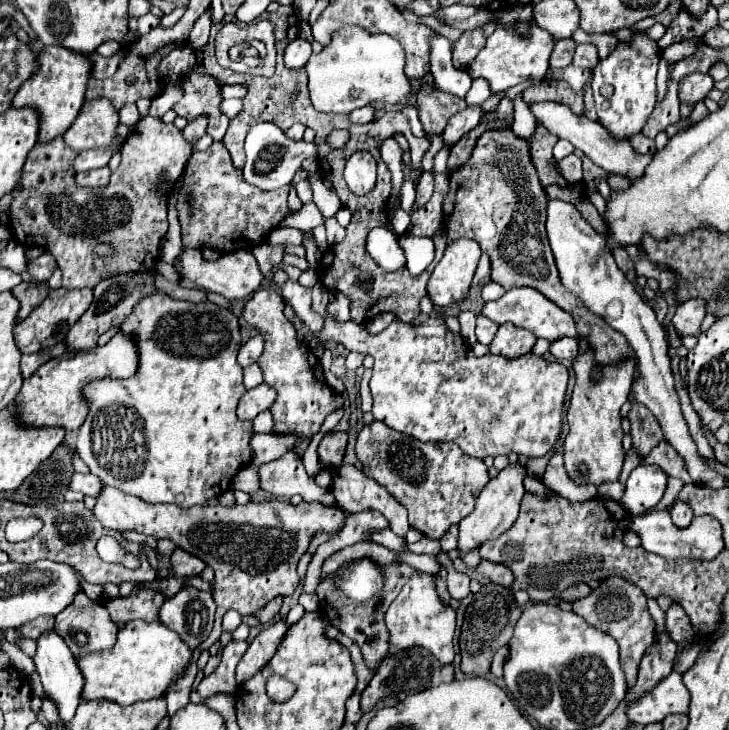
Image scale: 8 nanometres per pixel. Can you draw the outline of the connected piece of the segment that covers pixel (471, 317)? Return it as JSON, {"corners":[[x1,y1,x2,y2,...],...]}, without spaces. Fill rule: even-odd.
{"corners":[[466,310,466,312,462,312,462,314,458,316,458,320,460,320,460,336,462,336,462,340,464,340,468,346,476,344,476,336,474,336,474,320,476,320,476,312]]}

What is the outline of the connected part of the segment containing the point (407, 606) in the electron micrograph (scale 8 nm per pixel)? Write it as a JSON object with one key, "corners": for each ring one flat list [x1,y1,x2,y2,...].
{"corners":[[420,572,408,580,408,584,402,588,386,612,386,626,390,630,390,656,396,654,396,650,406,650,408,646,428,646,428,650,438,656,442,664,450,664,454,660,452,636,456,614,438,598,434,576]]}

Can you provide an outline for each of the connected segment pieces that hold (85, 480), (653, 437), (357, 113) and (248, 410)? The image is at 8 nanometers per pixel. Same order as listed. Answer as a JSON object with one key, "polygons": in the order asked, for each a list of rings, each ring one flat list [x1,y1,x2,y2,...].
{"polygons":[[[72,474,72,482,70,482,70,488,76,490,76,492,82,492,82,494,90,494,90,496,96,496,100,494,102,490,102,482,100,478,96,478,94,474]],[[632,404,632,410,628,414,630,420,630,434,632,434,632,448,636,450,638,458,644,460,652,446,656,446,660,440,664,440,660,424,656,420,656,416,640,404]],[[364,106,364,108,358,108,350,114,350,120,356,122,356,124,368,124,372,120,376,120,376,108,372,106]],[[260,384,256,388,250,388,244,392,240,404,238,404,238,418,240,420,254,420,260,412,268,410,272,402,276,400,276,390,272,390,268,384]]]}

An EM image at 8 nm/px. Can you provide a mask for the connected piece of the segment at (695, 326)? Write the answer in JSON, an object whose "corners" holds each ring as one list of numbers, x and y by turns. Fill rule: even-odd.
{"corners":[[692,300,692,302,682,302,676,308,676,314,672,318,674,330,680,336,690,336,690,334,698,334,700,332,700,324,704,320,704,306,700,306,700,302]]}

